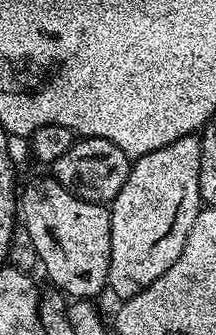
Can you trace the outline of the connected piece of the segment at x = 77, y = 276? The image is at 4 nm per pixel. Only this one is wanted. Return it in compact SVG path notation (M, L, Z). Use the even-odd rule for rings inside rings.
M53 177L35 179L27 188L22 188L17 199L17 207L21 212L21 227L27 230L27 239L35 250L37 258L43 262L47 275L54 286L72 300L90 299L105 291L107 275L111 264L111 212L102 203L90 203L69 193Z

